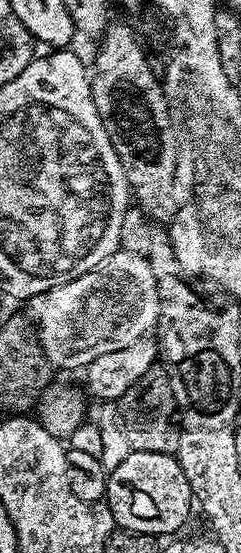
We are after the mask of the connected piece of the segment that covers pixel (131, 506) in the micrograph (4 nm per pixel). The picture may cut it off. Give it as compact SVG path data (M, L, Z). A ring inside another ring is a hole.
M130 450L129 455L108 472L105 480L104 502L111 509L114 524L122 531L134 531L144 535L173 537L189 519L195 500L191 485L187 485L187 473L172 455L161 451Z

